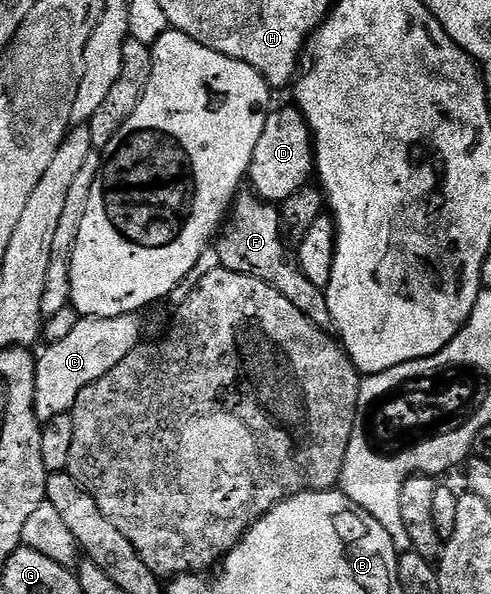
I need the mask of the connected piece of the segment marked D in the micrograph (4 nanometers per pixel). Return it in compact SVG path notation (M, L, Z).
M295 105L284 107L281 111L273 110L269 114L266 125L262 129L262 137L258 137L258 145L254 145L254 157L250 168L250 183L254 186L255 194L261 199L267 199L270 203L283 204L285 199L298 193L309 182L308 178L314 175L314 136L308 129L308 122L304 114Z

